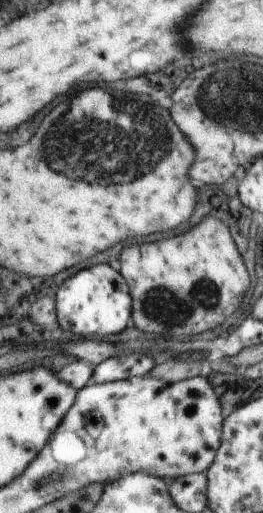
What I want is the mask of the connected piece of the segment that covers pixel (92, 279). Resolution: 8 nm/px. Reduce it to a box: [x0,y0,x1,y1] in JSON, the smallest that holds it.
[55,265,134,338]

